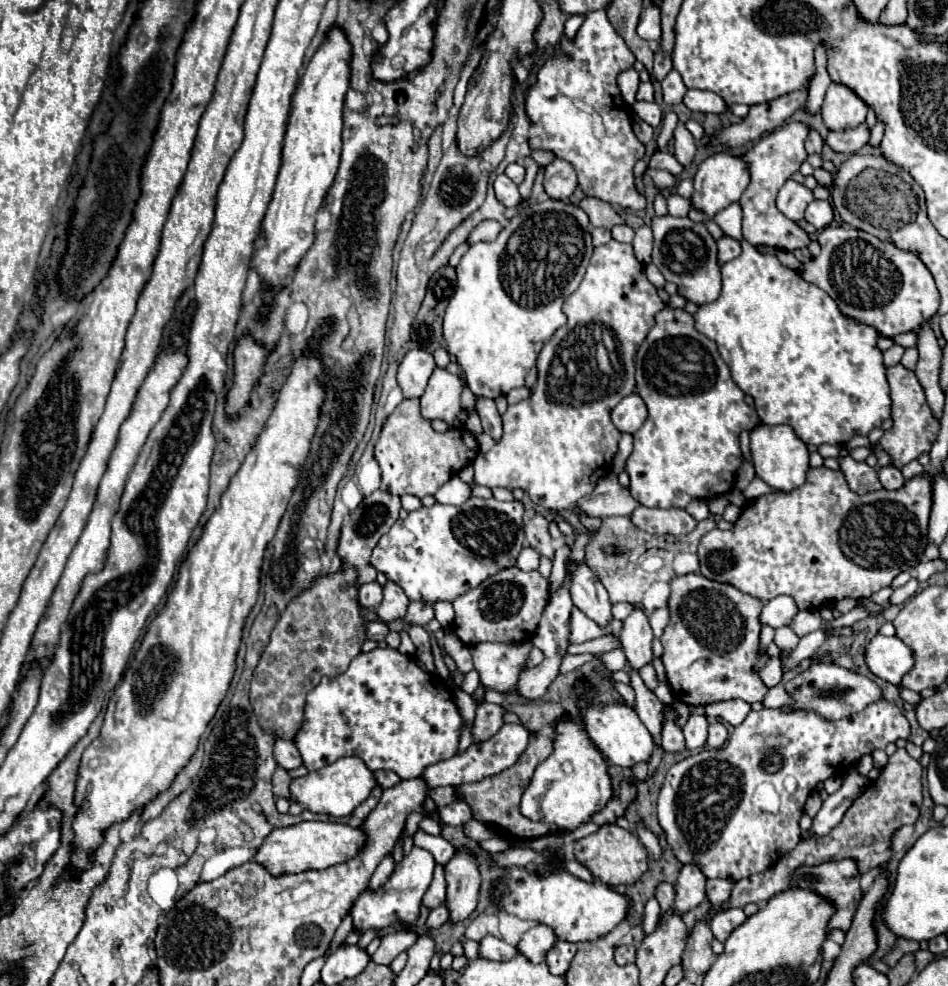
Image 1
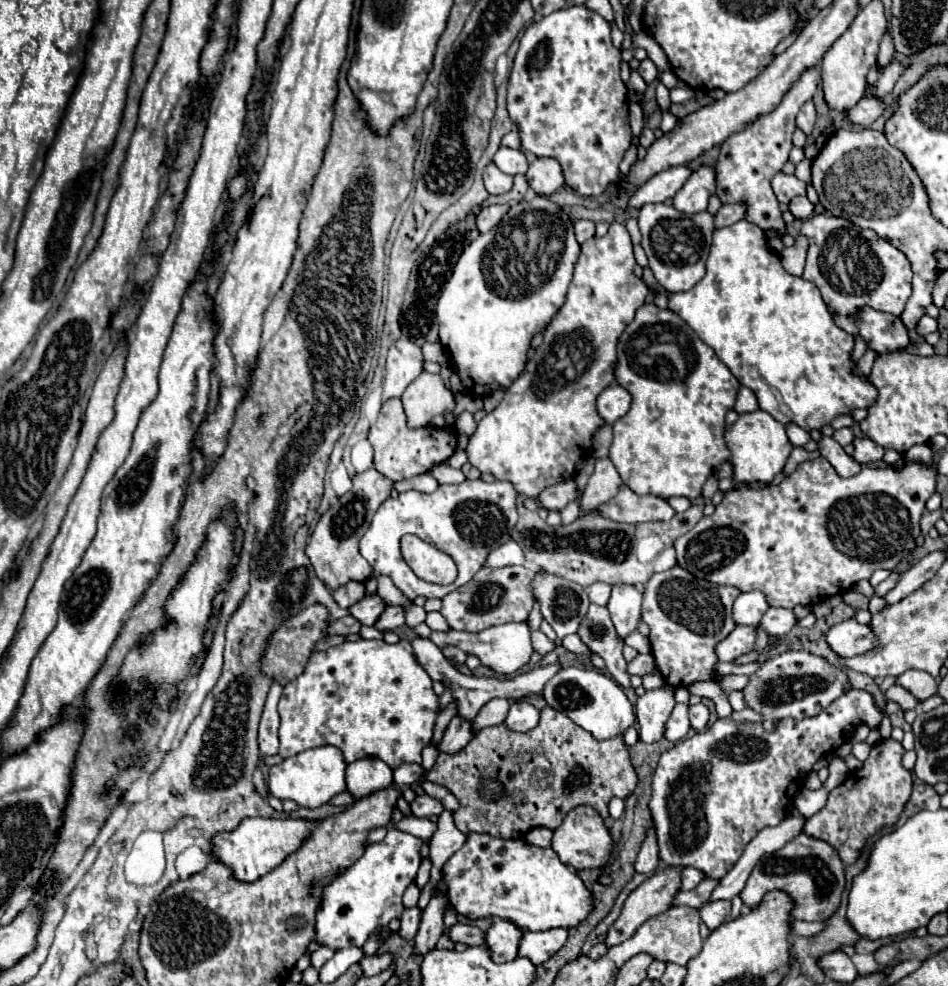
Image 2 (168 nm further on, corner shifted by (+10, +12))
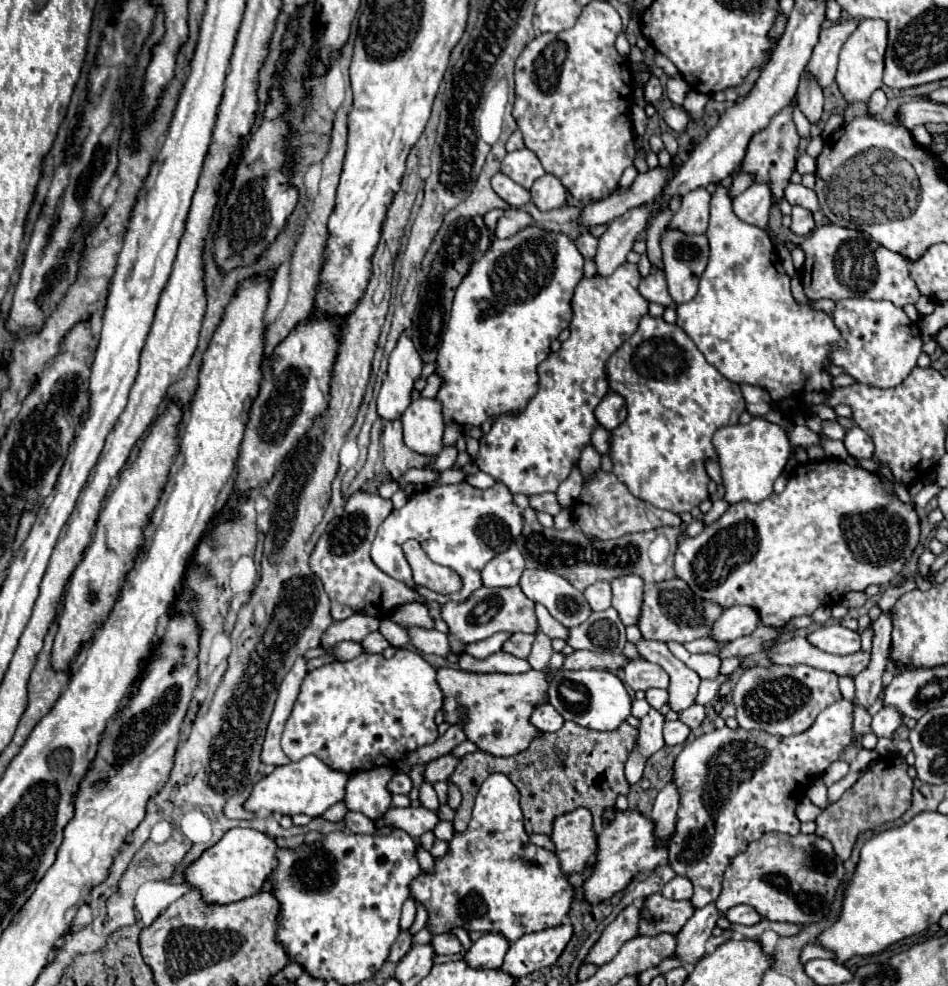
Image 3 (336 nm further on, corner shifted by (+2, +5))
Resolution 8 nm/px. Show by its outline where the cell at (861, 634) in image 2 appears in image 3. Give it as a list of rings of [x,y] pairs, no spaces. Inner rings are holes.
[[[838,623],[830,625],[828,629],[826,625],[816,629],[814,633],[808,635],[808,641],[814,647],[820,647],[822,651],[834,653],[834,655],[850,655],[850,653],[860,651],[860,635]]]

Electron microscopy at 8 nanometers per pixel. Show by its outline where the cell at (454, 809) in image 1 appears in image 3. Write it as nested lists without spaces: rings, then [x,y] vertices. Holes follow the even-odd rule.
[[[406,807],[406,809],[390,809],[388,815],[384,815],[384,819],[378,819],[376,823],[402,829],[408,835],[412,835],[412,839],[418,839],[422,833],[432,831],[438,821],[440,821],[438,815],[426,807],[420,809]]]

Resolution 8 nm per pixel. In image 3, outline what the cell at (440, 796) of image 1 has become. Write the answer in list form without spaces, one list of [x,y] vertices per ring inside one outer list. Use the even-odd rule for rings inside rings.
[[[564,721],[564,725],[554,733],[542,733],[532,739],[530,747],[512,757],[496,757],[484,751],[476,751],[464,755],[456,771],[450,775],[450,783],[454,783],[462,793],[462,805],[454,817],[454,831],[462,833],[468,827],[470,811],[474,807],[476,791],[480,783],[490,773],[504,773],[518,787],[524,813],[524,829],[528,835],[542,833],[552,835],[554,819],[570,813],[578,807],[586,807],[594,815],[594,831],[600,835],[604,831],[602,815],[604,811],[612,811],[616,807],[618,795],[630,793],[630,783],[624,777],[624,763],[632,747],[636,745],[638,729],[622,723],[616,731],[588,731],[584,727],[576,727],[572,721]]]

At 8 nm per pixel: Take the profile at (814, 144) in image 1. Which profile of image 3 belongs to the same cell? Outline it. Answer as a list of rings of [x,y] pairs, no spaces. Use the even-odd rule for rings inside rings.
[[[802,75],[800,87],[798,87],[798,107],[806,115],[810,123],[818,123],[822,117],[822,107],[824,107],[824,97],[822,89],[812,83],[808,75]]]

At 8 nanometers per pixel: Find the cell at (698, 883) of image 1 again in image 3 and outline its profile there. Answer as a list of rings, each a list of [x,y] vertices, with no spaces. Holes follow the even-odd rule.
[[[636,901],[632,905],[628,905],[602,933],[602,937],[598,939],[598,943],[590,949],[586,961],[594,963],[594,965],[604,965],[610,959],[616,957],[618,949],[634,939],[638,935],[638,925],[640,925],[640,913],[642,913],[644,905],[642,901]]]

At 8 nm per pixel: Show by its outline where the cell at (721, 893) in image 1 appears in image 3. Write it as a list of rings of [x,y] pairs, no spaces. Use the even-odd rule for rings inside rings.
[[[674,877],[664,889],[662,889],[662,895],[666,899],[692,899],[694,895],[694,885],[690,879],[686,877]]]

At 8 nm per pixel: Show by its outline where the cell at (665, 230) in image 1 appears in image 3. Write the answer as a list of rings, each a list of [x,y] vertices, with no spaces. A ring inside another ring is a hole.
[[[666,227],[660,235],[660,247],[662,247],[662,261],[664,261],[664,273],[668,281],[668,291],[676,303],[690,301],[698,291],[698,279],[704,273],[708,259],[710,259],[710,245],[706,235],[688,235],[680,229]]]

